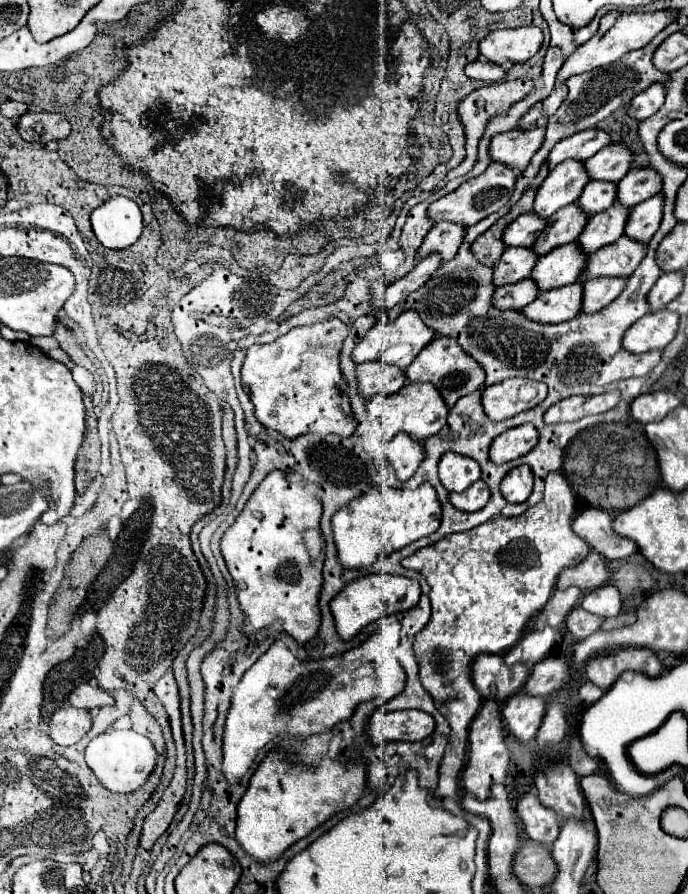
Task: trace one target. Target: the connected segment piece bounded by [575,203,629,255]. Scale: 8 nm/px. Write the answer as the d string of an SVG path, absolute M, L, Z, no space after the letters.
M613 203L607 211L595 213L587 219L583 233L577 237L577 245L583 255L591 255L601 247L615 243L623 235L623 227L627 221L629 211L623 211L619 203Z

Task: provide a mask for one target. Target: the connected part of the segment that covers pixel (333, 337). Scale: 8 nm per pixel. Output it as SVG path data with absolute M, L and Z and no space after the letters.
M327 319L305 327L295 327L267 345L247 349L241 381L251 393L257 421L287 439L305 433L337 433L349 437L355 431L349 399L339 387L345 387L339 371L339 349L349 333L349 325L339 319Z

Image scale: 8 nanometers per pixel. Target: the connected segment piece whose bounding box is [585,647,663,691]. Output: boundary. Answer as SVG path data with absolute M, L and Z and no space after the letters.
M619 649L609 655L595 657L585 673L587 679L603 691L609 691L611 685L625 673L637 671L647 677L659 677L663 673L663 665L659 663L657 655L651 649Z

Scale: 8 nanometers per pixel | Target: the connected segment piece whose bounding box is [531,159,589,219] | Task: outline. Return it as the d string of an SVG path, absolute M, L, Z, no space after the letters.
M563 161L563 165L557 165L537 189L531 211L543 219L549 219L561 207L575 203L587 181L589 179L587 173L583 173L581 161Z

